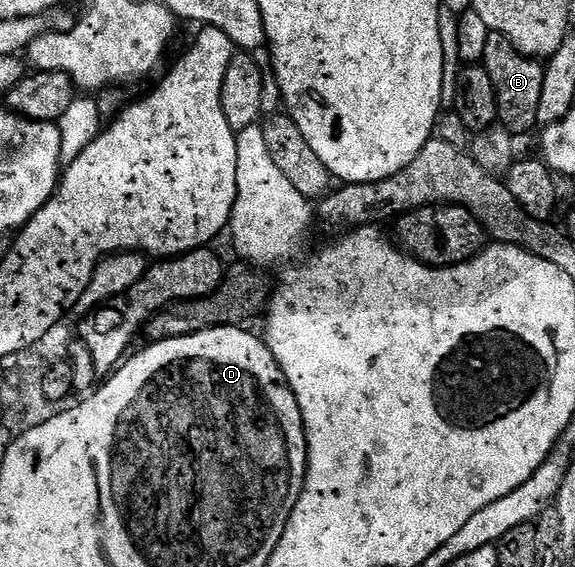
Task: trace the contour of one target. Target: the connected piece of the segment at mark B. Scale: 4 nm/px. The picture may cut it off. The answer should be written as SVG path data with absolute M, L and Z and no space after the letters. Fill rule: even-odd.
M489 33L486 40L486 52L484 53L484 61L482 67L489 74L490 81L494 86L494 96L496 97L496 116L499 125L511 132L513 136L520 134L528 134L532 129L538 126L538 103L542 96L542 80L544 79L544 66L535 58L528 58L522 52L518 52L514 48L514 44L510 44L510 40L506 40L506 36L501 34Z

